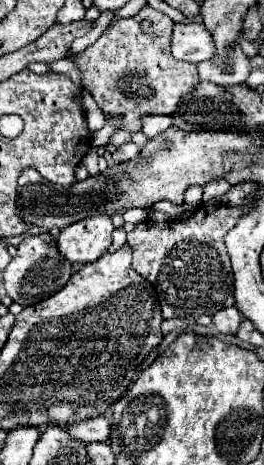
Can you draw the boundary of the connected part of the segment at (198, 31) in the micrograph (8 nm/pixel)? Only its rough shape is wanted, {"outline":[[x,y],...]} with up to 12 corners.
{"outline":[[174,23],[172,57],[200,63],[214,57],[202,23]]}

